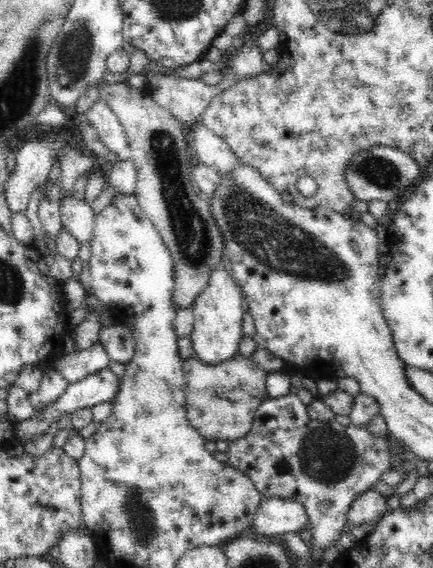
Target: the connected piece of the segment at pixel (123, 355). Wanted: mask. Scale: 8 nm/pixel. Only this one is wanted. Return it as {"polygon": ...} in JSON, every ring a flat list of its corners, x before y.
{"polygon":[[115,322,103,326,99,332,99,341,114,362,126,364,134,356,135,338,129,325]]}

